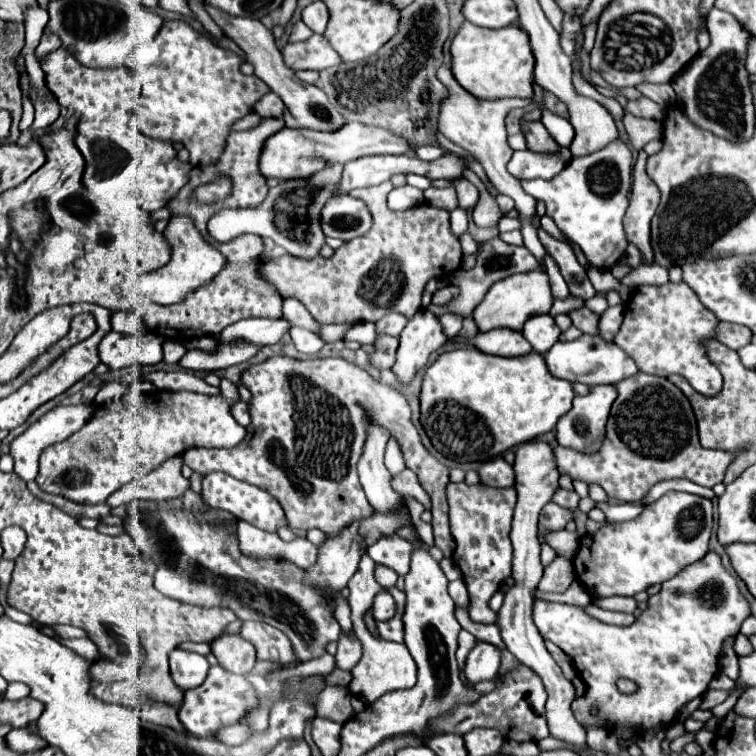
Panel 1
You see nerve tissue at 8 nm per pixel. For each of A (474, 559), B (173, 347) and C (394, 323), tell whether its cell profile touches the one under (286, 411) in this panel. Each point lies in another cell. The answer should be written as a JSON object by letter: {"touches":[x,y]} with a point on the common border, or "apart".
{"A":{"touches":[448,519]},"B":"apart","C":"apart"}

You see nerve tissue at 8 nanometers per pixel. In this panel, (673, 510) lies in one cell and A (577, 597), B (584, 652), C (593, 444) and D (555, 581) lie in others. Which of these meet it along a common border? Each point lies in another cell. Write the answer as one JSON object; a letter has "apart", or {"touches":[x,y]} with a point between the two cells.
{"A":{"touches":[584,588]},"B":{"touches":[686,566]},"C":"apart","D":{"touches":[573,568]}}

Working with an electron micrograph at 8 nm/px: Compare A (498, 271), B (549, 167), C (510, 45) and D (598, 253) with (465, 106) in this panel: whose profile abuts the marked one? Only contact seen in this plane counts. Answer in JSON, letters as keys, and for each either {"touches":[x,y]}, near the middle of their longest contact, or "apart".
{"A":{"touches":[532,253]},"B":{"touches":[508,170]},"C":{"touches":[481,97]},"D":{"touches":[526,190]}}

